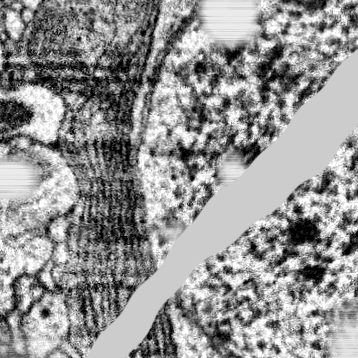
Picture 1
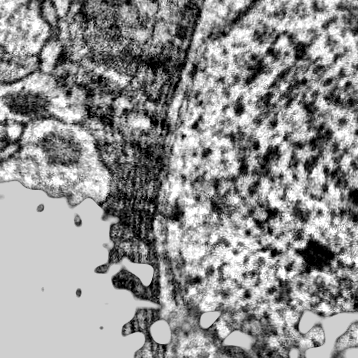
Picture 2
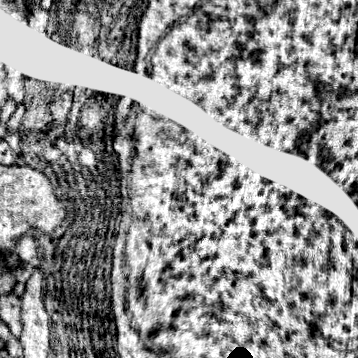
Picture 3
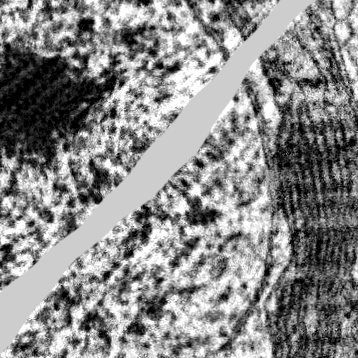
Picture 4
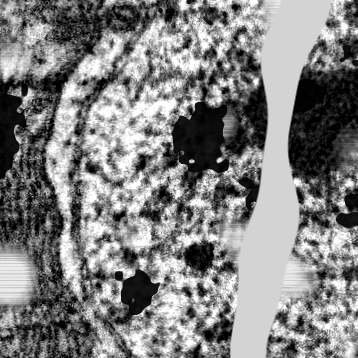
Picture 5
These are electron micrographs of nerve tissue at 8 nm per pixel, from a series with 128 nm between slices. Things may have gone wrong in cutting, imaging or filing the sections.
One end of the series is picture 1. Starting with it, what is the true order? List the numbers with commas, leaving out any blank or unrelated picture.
1, 2, 3, 4, 5

